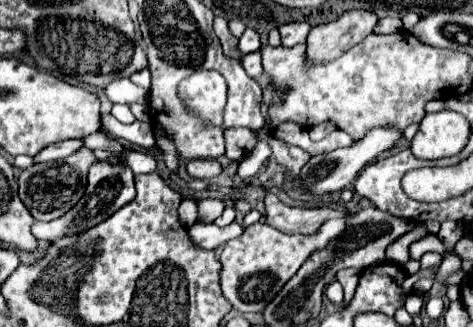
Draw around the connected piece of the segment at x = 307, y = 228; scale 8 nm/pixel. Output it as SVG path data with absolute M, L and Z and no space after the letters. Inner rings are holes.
M265 192L263 198L265 204L265 216L267 216L267 224L271 224L273 228L285 230L289 234L313 234L319 230L321 222L327 218L335 218L335 216L343 216L341 210L323 206L323 208L293 208L283 204L273 192Z

